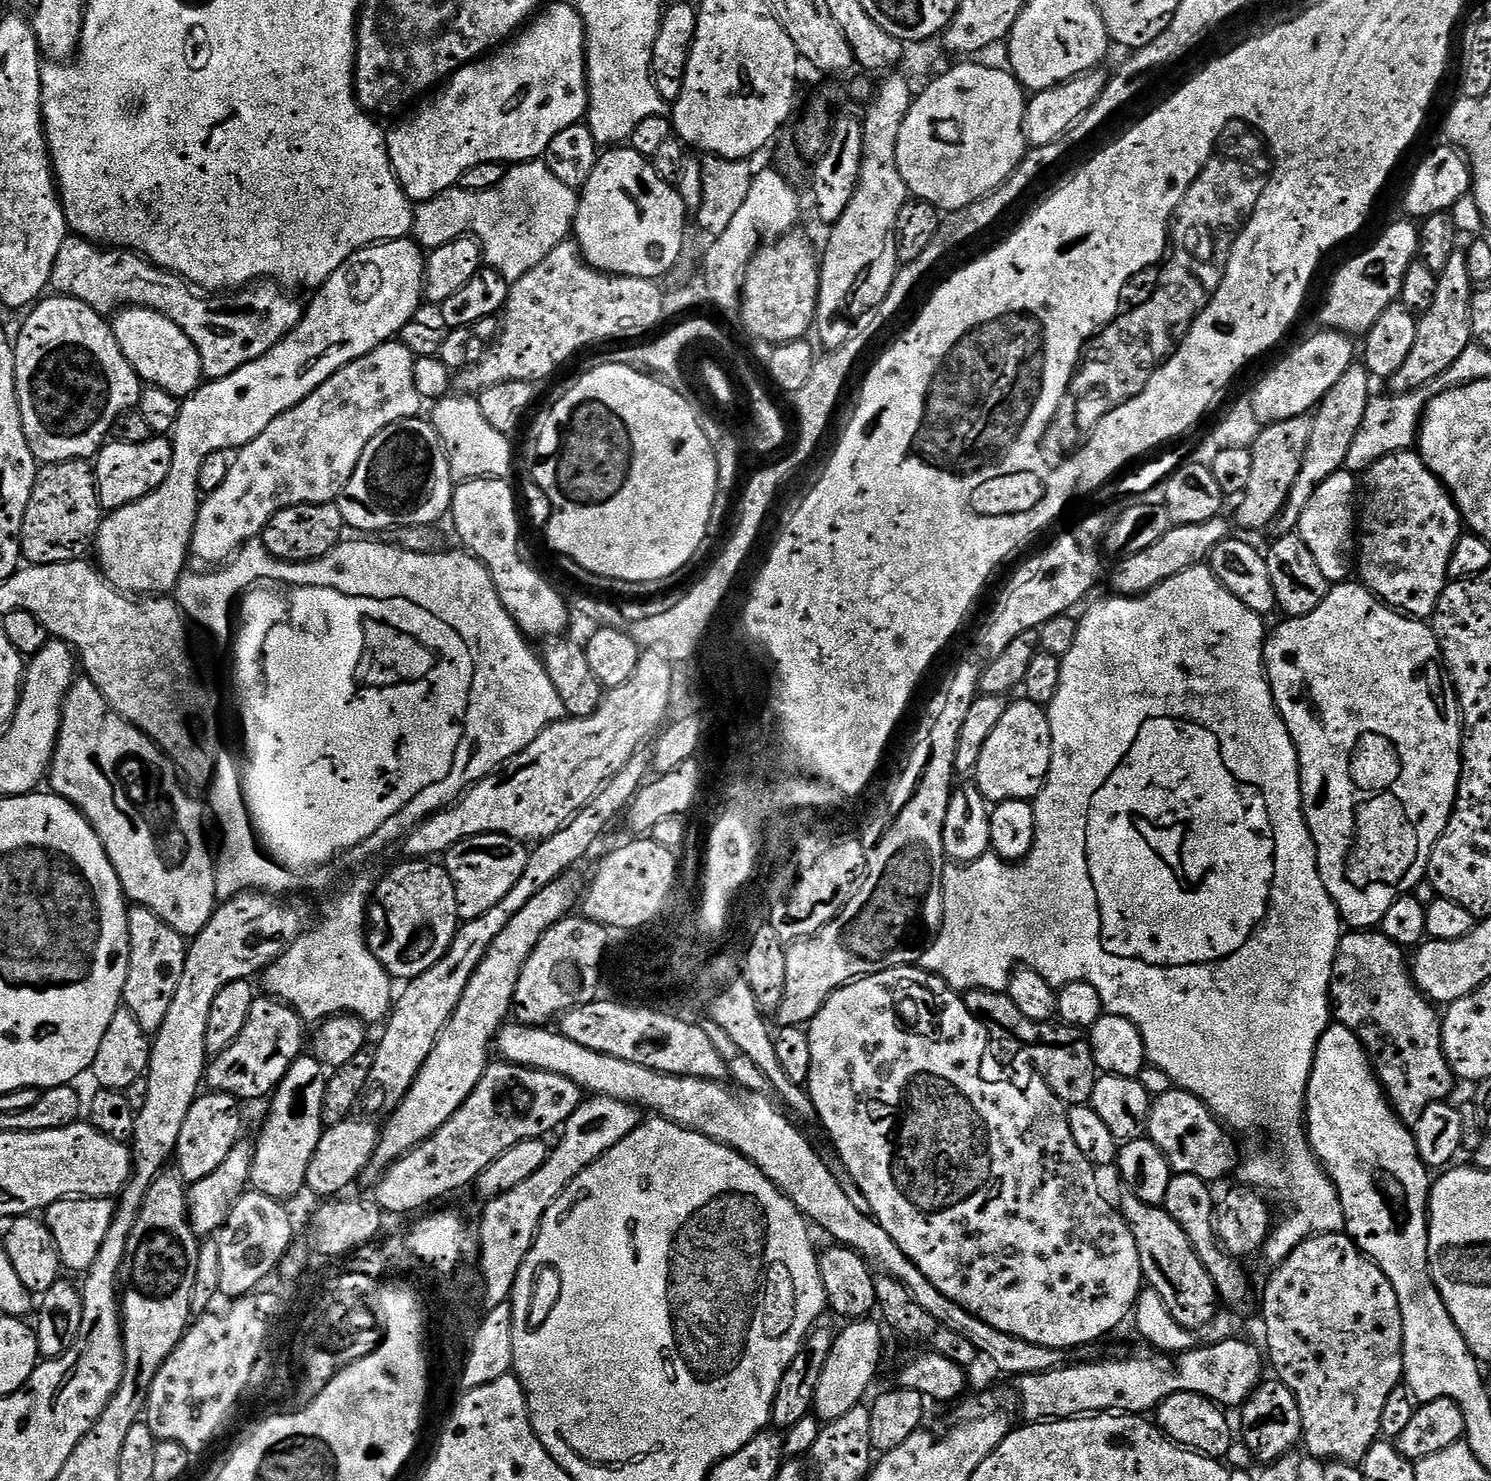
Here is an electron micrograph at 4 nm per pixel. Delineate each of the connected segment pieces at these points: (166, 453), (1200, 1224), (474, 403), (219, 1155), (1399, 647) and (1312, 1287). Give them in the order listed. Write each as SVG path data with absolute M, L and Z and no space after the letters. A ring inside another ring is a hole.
M116 438L105 443L94 458L96 489L101 509L105 513L116 512L122 506L130 506L146 498L151 492L158 490L162 482L166 482L173 462L174 450L171 439L168 438L153 438L137 444Z
M1182 1172L1173 1175L1170 1186L1166 1190L1166 1198L1162 1207L1175 1218L1178 1226L1182 1226L1182 1230L1186 1230L1190 1242L1196 1248L1198 1258L1204 1263L1208 1273L1212 1275L1212 1280L1216 1284L1217 1297L1223 1303L1225 1300L1233 1308L1233 1310L1231 1309L1233 1313L1244 1312L1252 1300L1252 1284L1248 1281L1243 1266L1240 1265L1243 1263L1220 1247L1214 1223L1214 1200L1212 1204L1212 1192L1208 1188L1211 1187L1194 1174Z
M449 394L444 397L442 400L435 401L434 407L436 408L432 412L432 416L430 415L430 423L436 427L436 433L440 436L440 441L444 443L444 447L448 449L450 453L450 459L452 461L452 471L453 473L460 474L460 472L468 472L464 474L471 474L476 478L508 478L511 477L512 472L512 444L507 435L503 432L499 432L498 430L494 430L494 426L490 426L490 422L486 422L486 414L482 414L482 410L480 409L479 399L473 398L468 394L459 394L460 396L456 396L457 394Z
M214 1091L197 1096L190 1106L190 1114L186 1114L186 1122L182 1122L182 1134L178 1134L174 1157L175 1171L185 1185L197 1184L202 1178L206 1178L206 1174L214 1174L214 1170L222 1166L230 1150L234 1150L234 1146L242 1138L240 1112L236 1107L236 1097Z
M1359 582L1337 583L1335 586L1329 587L1328 597L1322 602L1322 606L1318 606L1318 610L1314 610L1308 616L1293 616L1281 619L1281 621L1281 624L1273 632L1271 629L1270 635L1264 641L1264 670L1268 673L1268 685L1272 687L1272 696L1276 700L1276 708L1279 710L1281 718L1286 722L1288 733L1296 747L1296 757L1300 760L1300 793L1304 796L1304 816L1308 819L1308 829L1312 835L1313 842L1316 843L1318 870L1322 874L1322 882L1326 886L1330 898L1336 904L1337 910L1340 911L1343 923L1352 930L1372 930L1380 925L1382 918L1386 914L1386 910L1390 910L1390 906L1394 906L1397 896L1401 895L1401 893L1412 894L1417 891L1416 887L1419 886L1420 880L1422 884L1422 881L1425 879L1434 846L1448 825L1452 808L1456 804L1456 791L1460 785L1460 766L1462 763L1460 759L1460 747L1464 744L1464 729L1460 719L1460 701L1456 699L1455 688L1446 679L1446 669L1440 654L1440 647L1436 641L1436 635L1432 633L1431 627L1423 619L1413 618L1403 612L1396 611L1395 608L1389 608L1384 601L1375 596L1374 593L1369 592Z
M1343 1231L1309 1236L1281 1264L1275 1265L1273 1272L1276 1273L1269 1278L1268 1285L1264 1288L1262 1319L1266 1322L1268 1331L1266 1356L1270 1364L1270 1359L1272 1359L1272 1364L1276 1367L1275 1375L1292 1391L1298 1402L1298 1410L1304 1427L1303 1447L1308 1447L1308 1452L1312 1456L1328 1456L1324 1458L1349 1462L1363 1461L1369 1446L1375 1444L1381 1435L1380 1423L1382 1422L1382 1409L1386 1406L1386 1398L1390 1396L1390 1390L1398 1387L1404 1378L1404 1323L1398 1306L1398 1294L1394 1294L1394 1286L1390 1278L1386 1278L1386 1274L1382 1274L1380 1267L1353 1242L1351 1236Z

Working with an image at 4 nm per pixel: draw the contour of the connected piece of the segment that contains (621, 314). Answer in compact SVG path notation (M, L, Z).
M575 239L563 240L561 244L554 246L554 250L542 262L538 262L538 266L534 266L534 270L518 278L509 287L508 302L502 313L504 333L501 334L500 341L499 336L495 341L496 348L489 347L479 364L459 373L459 387L461 384L465 393L476 394L490 386L511 380L541 382L559 364L566 363L579 348L584 348L587 344L596 344L599 340L620 340L623 336L647 337L647 332L658 327L664 316L664 298L666 299L665 289L657 281L600 272L597 268L590 267Z

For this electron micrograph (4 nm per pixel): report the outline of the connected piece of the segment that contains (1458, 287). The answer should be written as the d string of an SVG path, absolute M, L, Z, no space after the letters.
M1453 250L1450 262L1446 262L1446 270L1436 277L1434 290L1434 306L1426 310L1416 322L1416 341L1414 350L1406 357L1406 362L1398 366L1398 370L1390 377L1391 391L1396 394L1421 391L1431 380L1439 381L1445 372L1449 372L1462 358L1462 350L1472 343L1472 297L1474 281L1468 273L1468 257L1463 251Z

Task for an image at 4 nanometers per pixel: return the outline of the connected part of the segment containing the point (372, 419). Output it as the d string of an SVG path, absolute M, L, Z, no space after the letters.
M393 338L386 344L380 344L374 350L370 350L370 354L350 362L345 368L340 368L333 376L326 378L326 382L322 382L322 386L318 386L318 390L314 390L305 400L298 402L298 406L294 406L290 410L286 410L278 418L274 418L274 422L270 422L270 426L266 426L266 430L262 434L258 434L258 438L254 438L235 453L234 459L229 466L229 473L226 474L226 480L222 482L222 486L206 496L206 499L201 503L199 512L196 513L196 525L192 531L190 545L191 555L193 557L197 556L204 563L204 566L212 566L217 562L227 561L235 556L245 544L255 541L267 528L268 523L272 521L274 514L278 514L278 510L298 506L299 504L333 503L337 499L336 495L339 497L343 493L344 487L348 485L348 479L354 474L354 470L358 466L370 438L374 438L374 434L386 430L386 426L390 426L394 422L419 417L421 415L420 407L422 407L422 401L416 385L416 356L399 339Z

